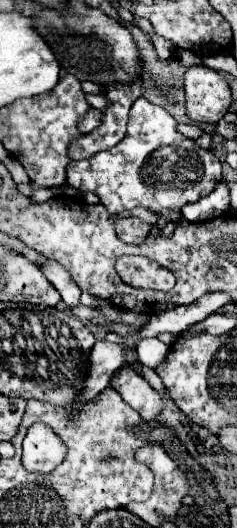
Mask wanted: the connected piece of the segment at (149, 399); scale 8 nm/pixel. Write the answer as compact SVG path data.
M124 365L120 367L120 371L116 371L110 379L112 389L116 389L120 393L120 397L134 409L140 413L140 417L144 421L154 421L156 415L162 411L162 399L160 395L144 381L142 375L136 375L136 371L132 371L132 367Z

